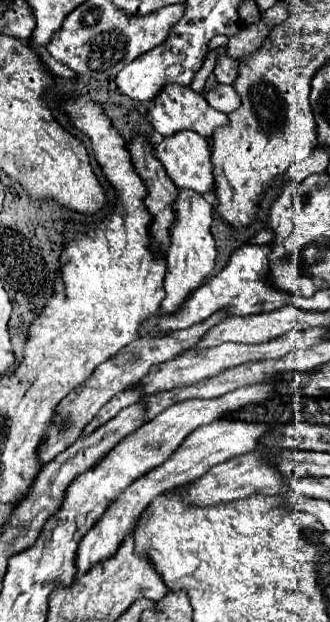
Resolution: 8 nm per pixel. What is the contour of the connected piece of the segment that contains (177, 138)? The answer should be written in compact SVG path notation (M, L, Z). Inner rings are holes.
M180 131L156 145L156 157L176 187L208 193L214 183L208 139L194 131Z

